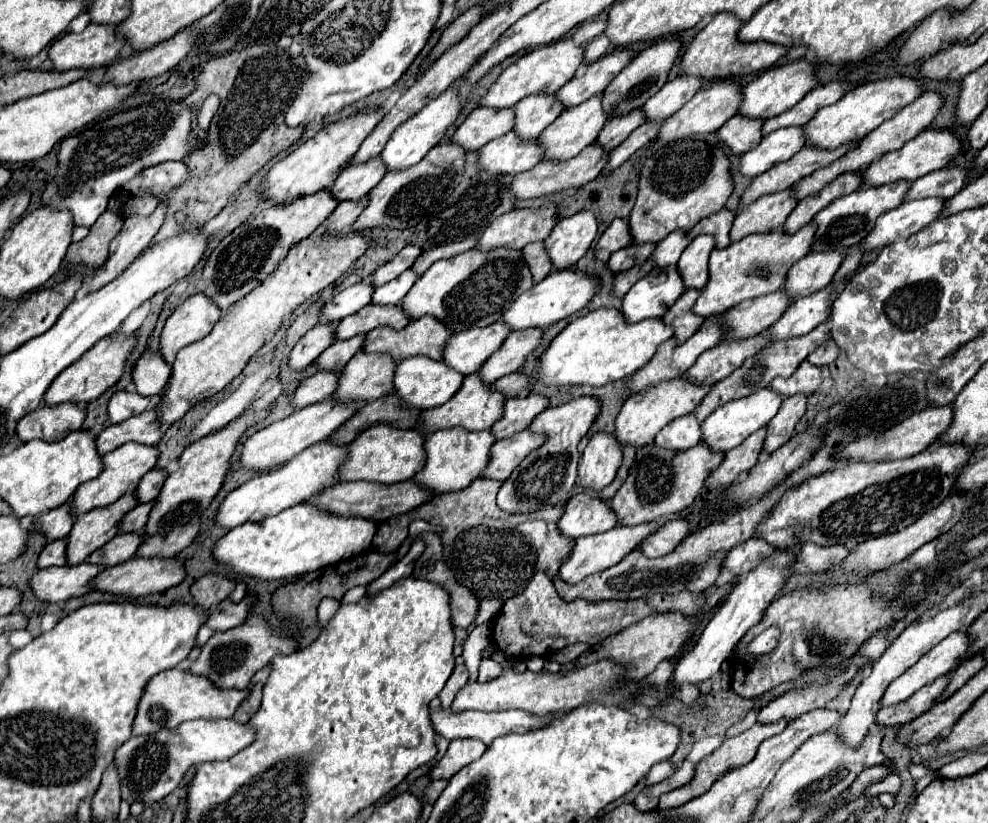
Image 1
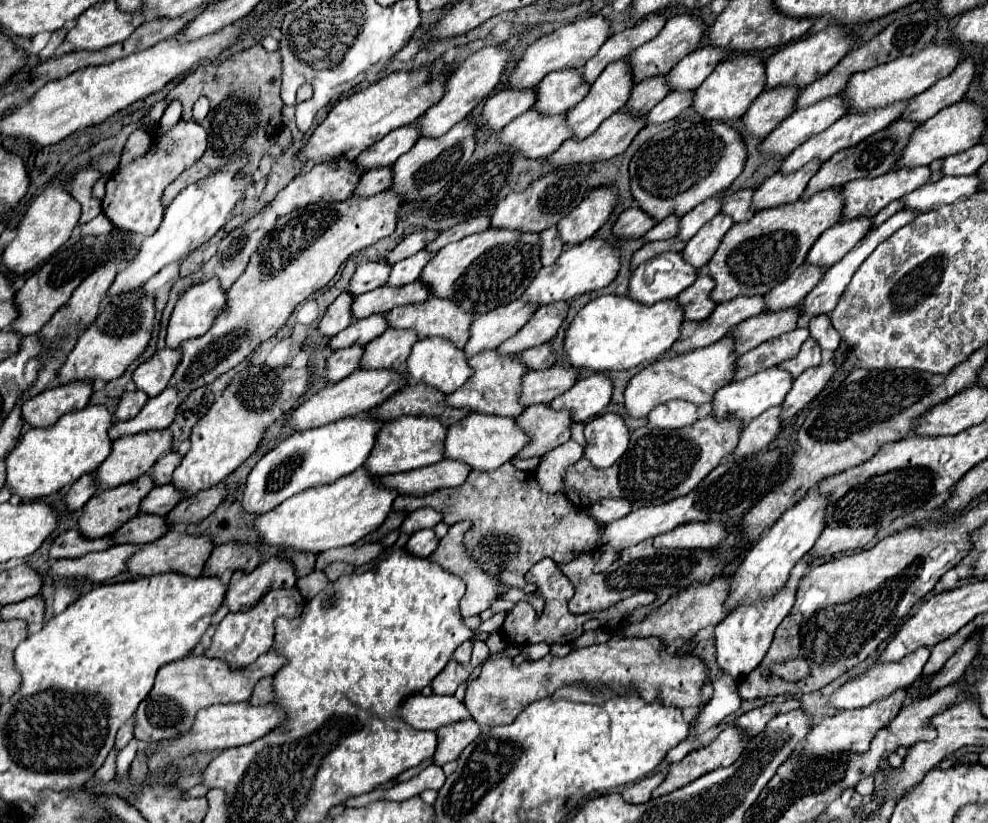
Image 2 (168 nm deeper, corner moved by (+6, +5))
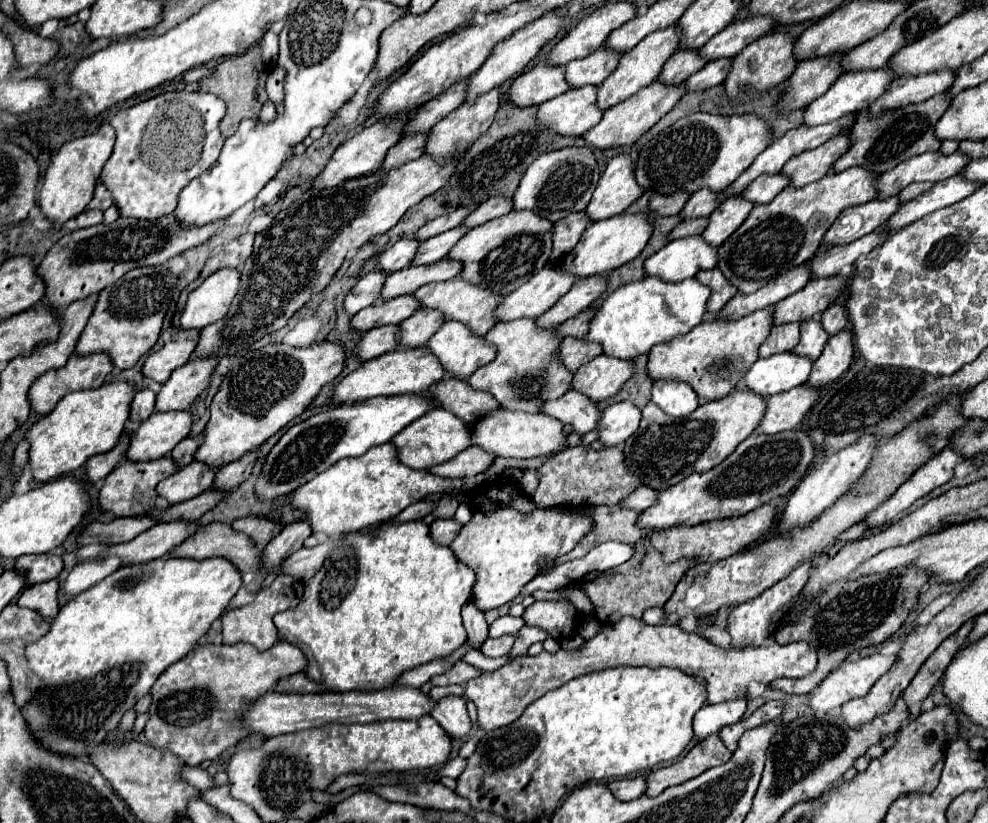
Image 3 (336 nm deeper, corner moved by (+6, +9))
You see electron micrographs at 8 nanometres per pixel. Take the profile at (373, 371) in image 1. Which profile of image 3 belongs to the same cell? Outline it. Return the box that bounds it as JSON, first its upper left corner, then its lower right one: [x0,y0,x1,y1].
[401,308,445,348]

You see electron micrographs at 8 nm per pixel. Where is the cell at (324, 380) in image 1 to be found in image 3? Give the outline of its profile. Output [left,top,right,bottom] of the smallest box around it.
[357,324,397,362]

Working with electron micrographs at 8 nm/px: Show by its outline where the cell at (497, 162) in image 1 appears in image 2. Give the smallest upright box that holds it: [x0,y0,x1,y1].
[499,110,571,160]

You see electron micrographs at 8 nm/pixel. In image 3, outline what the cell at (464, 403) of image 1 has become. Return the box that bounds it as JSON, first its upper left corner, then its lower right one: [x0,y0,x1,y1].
[469,318,573,412]

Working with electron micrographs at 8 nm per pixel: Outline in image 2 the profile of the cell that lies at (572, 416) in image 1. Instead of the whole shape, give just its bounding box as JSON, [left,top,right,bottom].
[551,374,611,422]

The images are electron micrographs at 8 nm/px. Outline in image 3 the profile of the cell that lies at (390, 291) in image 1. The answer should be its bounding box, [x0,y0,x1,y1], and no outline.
[411,226,469,264]

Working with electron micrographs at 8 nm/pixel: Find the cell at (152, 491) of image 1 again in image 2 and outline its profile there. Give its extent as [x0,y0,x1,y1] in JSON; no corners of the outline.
[151,452,181,486]

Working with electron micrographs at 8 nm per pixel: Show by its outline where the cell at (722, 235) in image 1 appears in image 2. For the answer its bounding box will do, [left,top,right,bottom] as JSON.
[721,190,753,224]

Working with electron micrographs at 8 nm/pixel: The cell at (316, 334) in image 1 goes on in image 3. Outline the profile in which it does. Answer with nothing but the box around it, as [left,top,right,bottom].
[345,270,387,316]

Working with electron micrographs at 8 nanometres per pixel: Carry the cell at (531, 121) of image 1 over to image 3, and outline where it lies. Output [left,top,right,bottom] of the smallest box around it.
[567,48,621,88]

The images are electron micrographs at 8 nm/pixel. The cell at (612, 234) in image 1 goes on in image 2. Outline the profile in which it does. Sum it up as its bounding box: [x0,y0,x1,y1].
[611,206,657,240]

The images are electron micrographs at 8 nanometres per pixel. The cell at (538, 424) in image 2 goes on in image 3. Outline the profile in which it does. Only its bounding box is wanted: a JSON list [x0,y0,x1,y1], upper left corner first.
[543,392,601,434]

